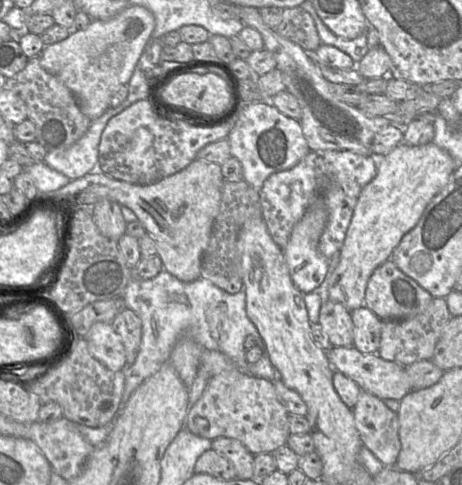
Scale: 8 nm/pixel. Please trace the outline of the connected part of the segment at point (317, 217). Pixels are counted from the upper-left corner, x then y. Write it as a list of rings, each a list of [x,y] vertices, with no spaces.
[[[314,201],[295,224],[287,245],[282,249],[292,282],[303,294],[320,288],[328,272],[329,260],[318,249],[326,222],[327,211],[325,207],[319,201]]]

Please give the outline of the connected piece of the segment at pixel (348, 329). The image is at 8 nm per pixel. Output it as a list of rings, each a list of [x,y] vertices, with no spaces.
[[[325,300],[320,308],[318,323],[331,346],[353,346],[354,325],[351,311],[341,303]]]

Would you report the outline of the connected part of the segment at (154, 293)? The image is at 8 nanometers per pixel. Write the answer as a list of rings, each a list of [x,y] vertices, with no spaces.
[[[162,269],[151,279],[133,276],[122,297],[126,308],[132,309],[142,321],[142,340],[135,362],[123,369],[125,388],[117,417],[122,415],[135,390],[169,361],[176,342],[183,336],[194,339],[203,349],[220,351],[250,375],[269,381],[278,379],[277,371],[265,352],[257,362],[248,364],[245,360],[245,338],[252,335],[256,344],[262,348],[263,341],[246,314],[244,285],[238,293],[229,294],[202,277],[183,282]]]

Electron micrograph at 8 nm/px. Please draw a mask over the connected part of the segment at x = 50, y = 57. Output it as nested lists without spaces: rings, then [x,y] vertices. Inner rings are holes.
[[[129,5],[107,20],[93,20],[84,30],[73,31],[66,39],[45,46],[38,55],[42,68],[58,77],[73,93],[81,112],[91,121],[101,116],[109,107],[110,97],[121,85],[127,85],[135,66],[155,28],[155,18],[150,10],[139,5]]]

